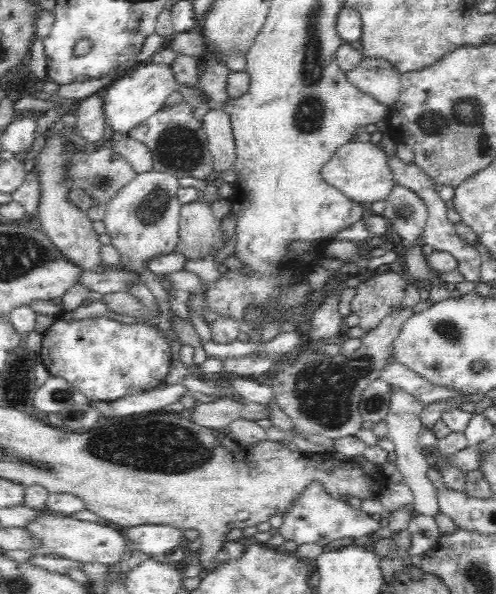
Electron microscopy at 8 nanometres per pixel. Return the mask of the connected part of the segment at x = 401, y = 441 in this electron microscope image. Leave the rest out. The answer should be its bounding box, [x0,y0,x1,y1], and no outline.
[386,387,441,519]

